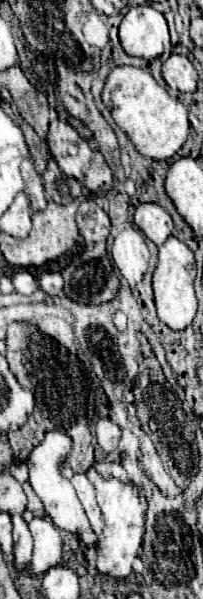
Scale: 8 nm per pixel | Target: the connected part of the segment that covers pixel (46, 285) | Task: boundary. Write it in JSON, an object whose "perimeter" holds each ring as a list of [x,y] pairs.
{"perimeter":[[[45,273],[41,279],[41,289],[47,293],[47,295],[59,295],[63,291],[63,277],[61,273]]]}

